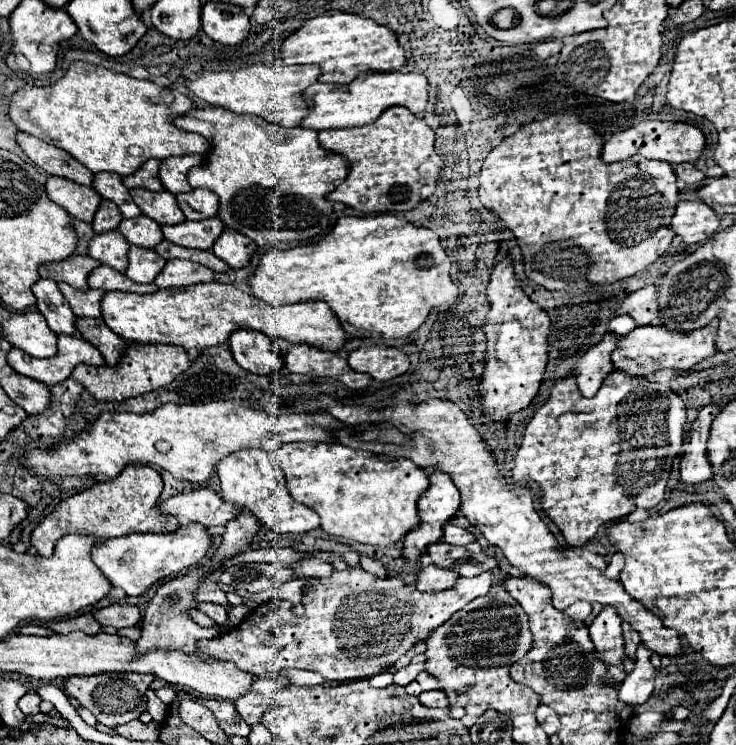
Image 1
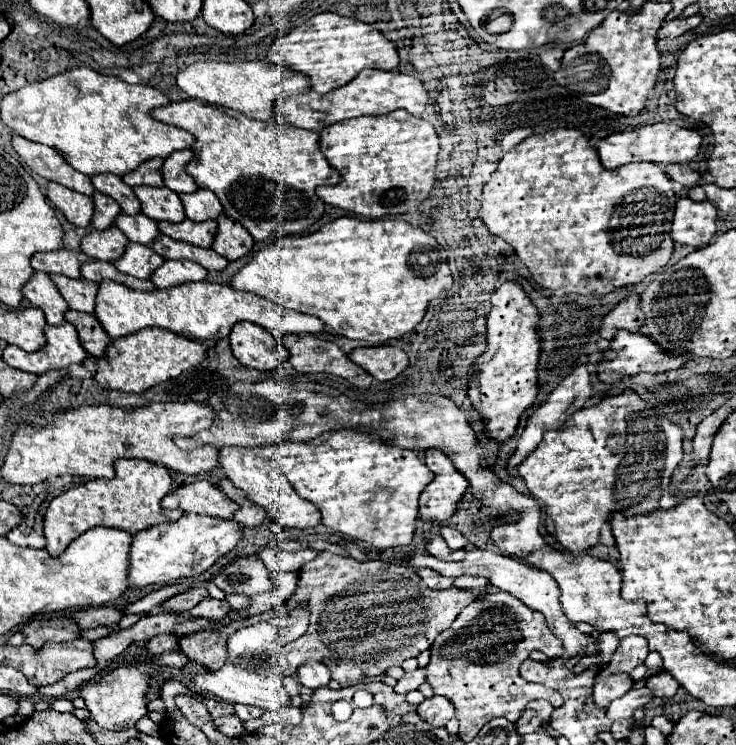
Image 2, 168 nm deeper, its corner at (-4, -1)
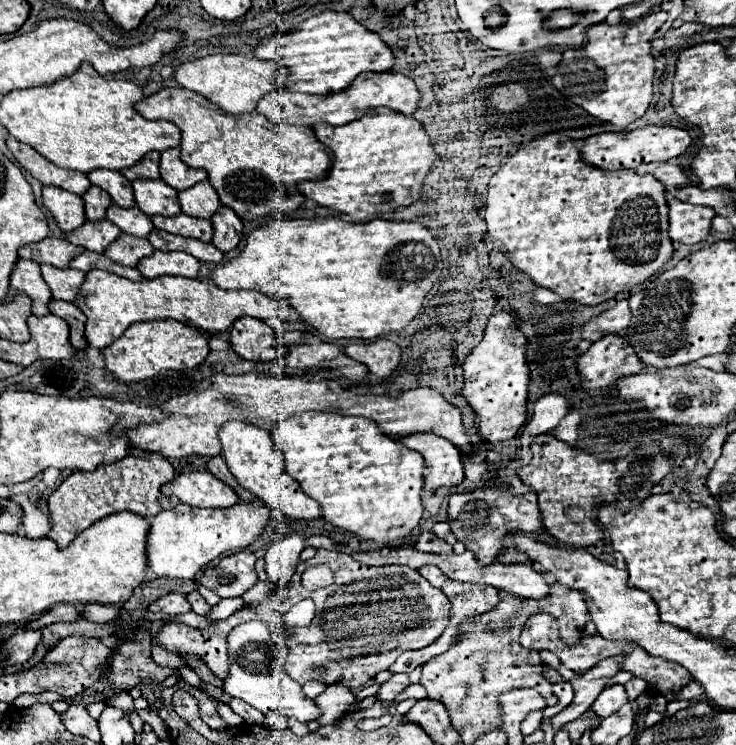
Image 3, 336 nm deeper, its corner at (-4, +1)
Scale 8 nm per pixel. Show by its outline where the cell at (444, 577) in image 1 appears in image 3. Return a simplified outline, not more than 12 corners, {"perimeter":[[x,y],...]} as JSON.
{"perimeter":[[433,565],[421,567],[419,573],[433,585],[443,587],[445,573]]}

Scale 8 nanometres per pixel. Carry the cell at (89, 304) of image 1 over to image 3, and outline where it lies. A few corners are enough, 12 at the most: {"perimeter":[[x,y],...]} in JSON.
{"perimeter":[[41,265],[53,299],[75,301],[85,273]]}

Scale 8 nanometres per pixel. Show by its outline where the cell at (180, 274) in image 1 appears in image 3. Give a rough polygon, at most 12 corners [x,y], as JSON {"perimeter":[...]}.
{"perimeter":[[155,251],[137,265],[145,279],[197,277],[201,263],[189,253]]}

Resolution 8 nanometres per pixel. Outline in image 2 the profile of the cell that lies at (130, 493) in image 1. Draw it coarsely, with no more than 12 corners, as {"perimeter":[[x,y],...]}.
{"perimeter":[[119,459],[113,479],[55,497],[45,513],[57,557],[91,527],[129,533],[165,521],[169,469]]}

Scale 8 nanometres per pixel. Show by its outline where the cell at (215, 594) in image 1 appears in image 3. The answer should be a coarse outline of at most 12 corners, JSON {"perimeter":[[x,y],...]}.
{"perimeter":[[183,593],[169,595],[153,601],[149,611],[167,615],[191,611]]}

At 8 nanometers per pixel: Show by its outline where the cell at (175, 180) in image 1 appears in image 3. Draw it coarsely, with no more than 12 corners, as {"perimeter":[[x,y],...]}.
{"perimeter":[[179,149],[161,153],[161,179],[177,191],[207,179],[187,167]]}

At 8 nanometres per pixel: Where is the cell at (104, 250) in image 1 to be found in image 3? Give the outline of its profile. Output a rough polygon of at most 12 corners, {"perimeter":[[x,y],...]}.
{"perimeter":[[85,221],[67,241],[103,253],[121,229],[111,221]]}

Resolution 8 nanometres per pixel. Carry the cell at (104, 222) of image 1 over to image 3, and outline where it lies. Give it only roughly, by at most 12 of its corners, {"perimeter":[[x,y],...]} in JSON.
{"perimeter":[[91,187],[85,195],[85,215],[89,221],[105,219],[111,205],[109,193]]}

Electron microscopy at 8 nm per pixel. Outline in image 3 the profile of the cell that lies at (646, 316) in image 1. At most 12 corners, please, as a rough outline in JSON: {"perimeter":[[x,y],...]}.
{"perimeter":[[617,301],[585,323],[583,339],[593,343],[603,333],[629,327],[629,303]]}

